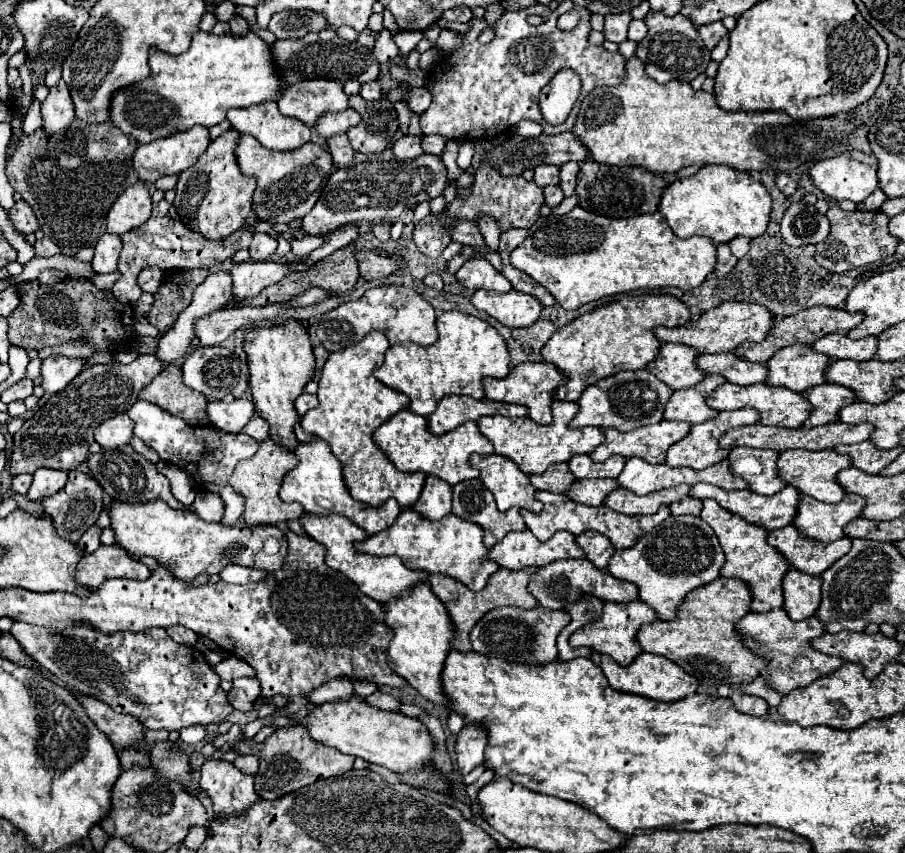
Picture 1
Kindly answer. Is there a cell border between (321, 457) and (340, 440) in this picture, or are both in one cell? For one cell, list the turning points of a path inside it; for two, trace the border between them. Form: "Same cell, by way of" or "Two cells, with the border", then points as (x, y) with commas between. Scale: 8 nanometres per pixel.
Two cells, with the border (316, 437), (325, 440), (332, 454), (342, 463), (342, 474), (346, 488), (349, 495), (356, 500)

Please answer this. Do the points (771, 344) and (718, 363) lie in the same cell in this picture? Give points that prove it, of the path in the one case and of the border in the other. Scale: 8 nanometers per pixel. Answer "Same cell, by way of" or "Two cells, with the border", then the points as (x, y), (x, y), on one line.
Two cells, with the border (733, 352), (736, 356), (738, 356), (739, 359), (748, 360), (748, 362), (765, 364)

